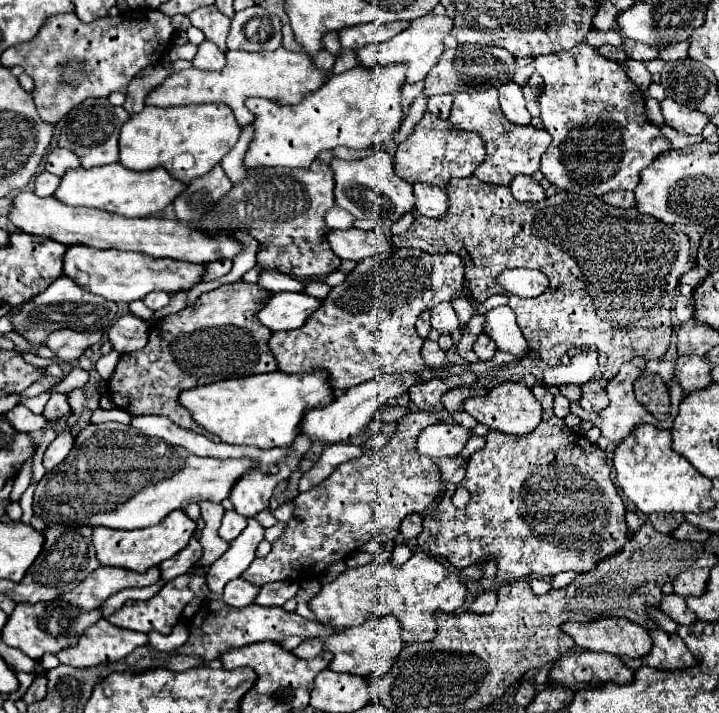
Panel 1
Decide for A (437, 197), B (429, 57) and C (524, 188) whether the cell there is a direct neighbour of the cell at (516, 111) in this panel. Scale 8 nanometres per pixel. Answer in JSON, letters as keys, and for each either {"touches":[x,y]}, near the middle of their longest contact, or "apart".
{"A":"apart","B":"apart","C":"apart"}

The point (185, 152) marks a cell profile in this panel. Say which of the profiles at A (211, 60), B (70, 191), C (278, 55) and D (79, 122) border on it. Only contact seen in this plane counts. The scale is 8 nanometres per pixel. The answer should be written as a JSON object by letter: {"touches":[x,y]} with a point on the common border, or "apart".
{"A":"apart","B":{"touches":[153,168]},"C":{"touches":[201,103]},"D":{"touches":[119,137]}}

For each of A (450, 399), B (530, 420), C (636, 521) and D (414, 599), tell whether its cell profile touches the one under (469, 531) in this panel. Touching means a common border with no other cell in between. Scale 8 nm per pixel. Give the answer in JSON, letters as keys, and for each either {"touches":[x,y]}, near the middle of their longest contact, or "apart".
{"A":"apart","B":{"touches":[537,424]},"C":{"touches":[627,525]},"D":{"touches":[433,555]}}

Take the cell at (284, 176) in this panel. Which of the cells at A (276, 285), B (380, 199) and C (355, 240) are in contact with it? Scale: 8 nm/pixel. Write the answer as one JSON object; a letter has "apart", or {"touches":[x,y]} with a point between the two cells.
{"A":{"touches":[276,270]},"B":{"touches":[334,182]},"C":{"touches":[331,247]}}

